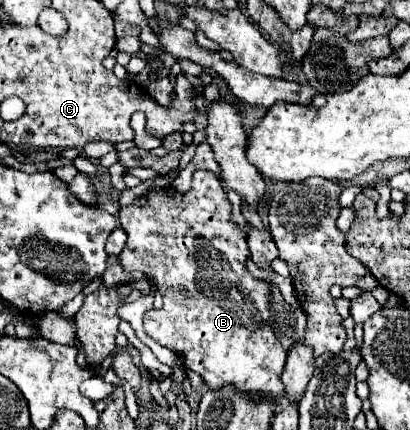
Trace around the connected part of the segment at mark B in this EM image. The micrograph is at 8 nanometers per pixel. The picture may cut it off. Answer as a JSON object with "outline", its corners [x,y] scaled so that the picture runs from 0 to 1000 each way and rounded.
{"outline":[[[476,398],[466,440],[437,449],[432,440],[388,435],[349,449],[320,477],[290,486],[290,519],[310,542],[305,579],[290,588],[290,607],[305,630],[349,630],[398,686],[398,714],[388,723],[354,728],[354,770],[388,802],[451,826],[451,844],[466,863],[485,867],[515,900],[573,895],[588,909],[632,923],[690,923],[685,863],[700,835],[695,812],[656,760],[656,667],[646,653],[612,644],[598,626],[607,593],[598,542],[559,519],[563,472],[515,398]]]}

